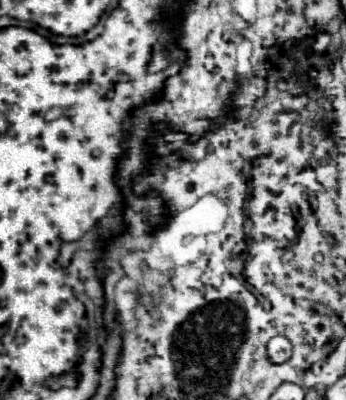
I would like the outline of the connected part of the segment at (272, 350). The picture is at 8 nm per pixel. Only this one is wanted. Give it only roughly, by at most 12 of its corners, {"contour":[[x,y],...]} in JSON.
{"contour":[[286,336],[268,342],[272,362],[286,362],[292,356],[292,344]]}

